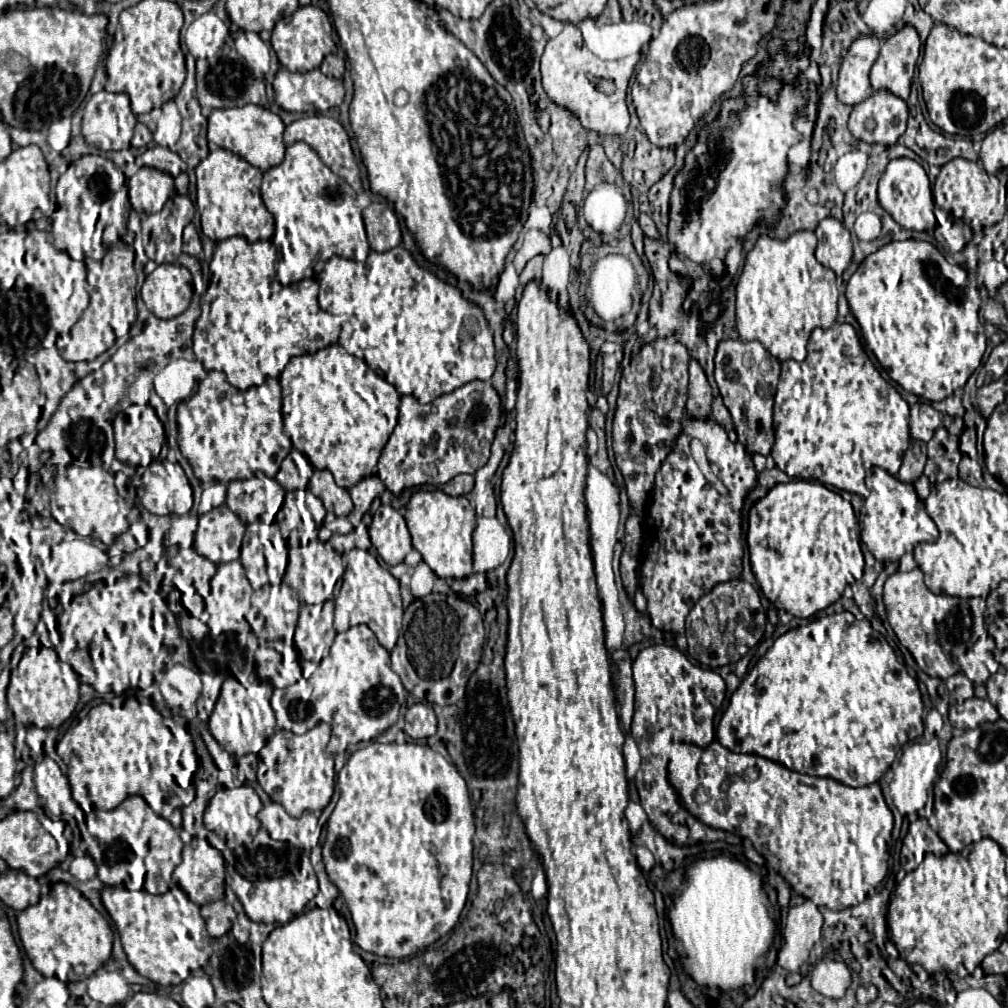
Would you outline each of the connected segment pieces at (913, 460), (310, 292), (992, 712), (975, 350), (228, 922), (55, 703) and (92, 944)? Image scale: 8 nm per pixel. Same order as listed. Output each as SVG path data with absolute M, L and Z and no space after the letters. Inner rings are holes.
M912 441L910 449L906 451L904 459L902 459L902 467L898 471L898 479L904 483L914 483L916 477L922 475L924 465L926 465L927 456L924 451L924 445L920 441Z
M230 237L218 241L214 249L214 257L210 263L212 279L202 299L202 315L194 327L192 349L206 371L224 371L228 383L238 389L262 385L268 377L278 377L284 371L288 359L294 355L314 353L322 347L334 345L338 341L340 323L344 321L344 317L330 315L318 307L318 283L314 279L284 287L276 279L276 260L276 247L270 241L248 243L242 237Z
M972 697L972 699L964 701L962 711L956 711L954 709L950 713L952 727L960 727L960 729L978 727L980 723L986 723L986 721L992 723L996 719L1000 719L996 707L988 699L978 699L978 697Z
M892 241L876 253L870 253L850 277L846 297L868 347L888 375L908 393L926 401L942 401L958 387L964 387L968 377L982 363L988 339L979 317L979 290L960 265L950 265L944 255L926 241Z
M224 900L214 901L212 905L204 905L202 907L202 917L206 921L210 937L226 935L230 931L236 916L233 907Z
M32 647L26 649L18 667L12 670L8 685L8 708L16 724L26 727L34 725L40 729L60 727L76 709L79 702L79 681L69 664L58 659L54 649Z
M56 883L40 903L17 916L18 934L28 959L44 977L80 981L104 965L112 953L112 931L108 921L72 885Z

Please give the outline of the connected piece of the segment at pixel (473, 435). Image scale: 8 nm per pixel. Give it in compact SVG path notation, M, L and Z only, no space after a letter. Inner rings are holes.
M470 381L434 403L420 405L414 397L402 397L400 417L378 459L378 477L394 495L418 485L448 483L460 473L476 473L490 457L490 445L500 425L502 403L488 381Z

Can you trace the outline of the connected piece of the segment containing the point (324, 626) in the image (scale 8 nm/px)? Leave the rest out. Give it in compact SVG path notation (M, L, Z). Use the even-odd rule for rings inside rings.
M334 602L324 605L302 605L300 619L296 625L294 643L302 659L320 661L330 649L336 631L333 627Z

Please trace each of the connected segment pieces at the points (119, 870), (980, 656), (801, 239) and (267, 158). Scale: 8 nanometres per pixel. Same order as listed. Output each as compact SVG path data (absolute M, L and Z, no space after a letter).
M128 797L112 811L97 810L85 816L90 839L87 839L88 854L96 861L98 877L106 885L122 885L126 889L142 889L144 865L132 851L132 843L138 839L146 817L146 801L142 797Z
M990 637L978 639L966 653L957 659L961 672L975 685L985 684L991 676L983 662L987 659L987 652L991 653L996 647L994 639Z
M798 231L786 241L758 239L736 287L736 327L742 341L760 341L780 361L804 361L812 329L830 329L836 323L836 275L816 261L814 251L816 235L812 231Z
M244 105L232 109L214 109L208 117L208 141L232 151L250 165L266 171L284 159L286 145L282 141L284 123L278 115L270 113L260 105Z

